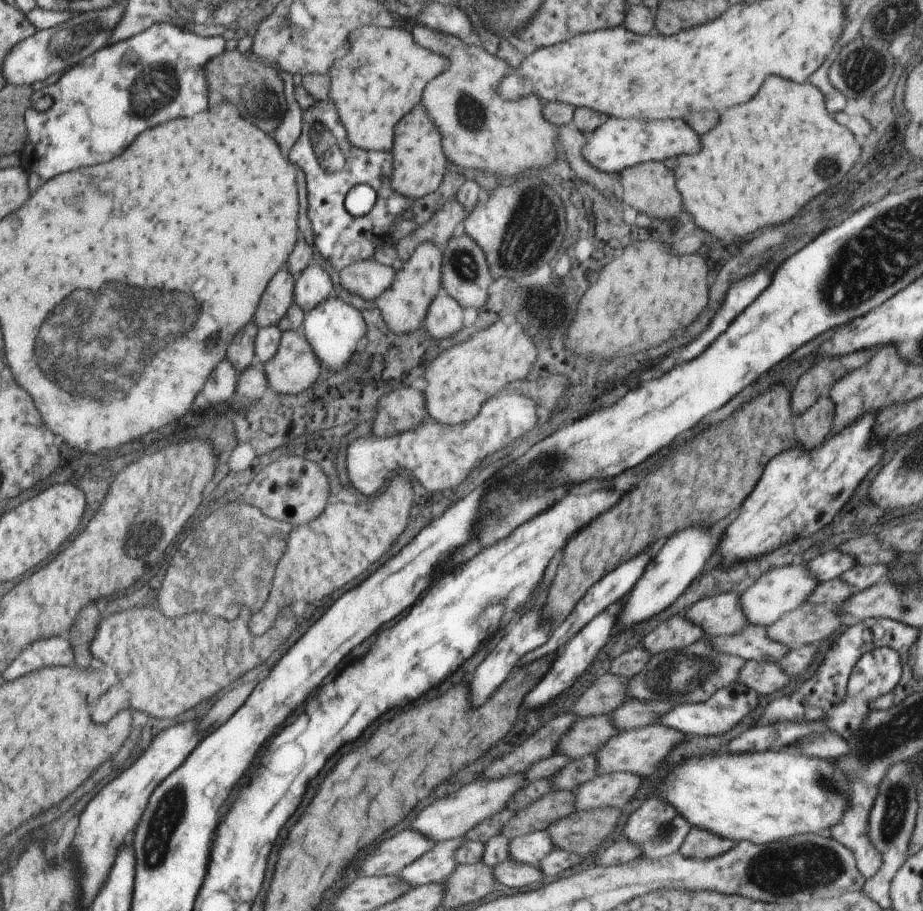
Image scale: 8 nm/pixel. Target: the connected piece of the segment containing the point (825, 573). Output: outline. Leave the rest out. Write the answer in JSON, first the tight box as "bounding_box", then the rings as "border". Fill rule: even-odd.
{"bounding_box":[806,550,857,581],"border":[[[833,550],[806,562],[809,571],[819,581],[838,579],[842,573],[857,564],[855,558],[839,550]]]}

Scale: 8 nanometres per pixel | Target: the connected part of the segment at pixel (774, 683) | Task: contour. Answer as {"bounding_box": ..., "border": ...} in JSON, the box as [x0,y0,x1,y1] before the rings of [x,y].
{"bounding_box":[737,661,792,697],"border":[[[747,661],[737,680],[763,697],[788,686],[792,677],[778,663]]]}

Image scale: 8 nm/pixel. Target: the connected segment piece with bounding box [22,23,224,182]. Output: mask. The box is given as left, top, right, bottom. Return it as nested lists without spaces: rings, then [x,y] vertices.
[[[173,23],[155,24],[134,37],[106,44],[55,84],[33,92],[31,104],[48,96],[52,105],[40,112],[29,106],[23,114],[27,135],[22,152],[28,162],[32,160],[28,173],[36,173],[46,182],[54,174],[108,162],[120,156],[146,128],[204,112],[209,93],[204,70],[222,50],[221,34],[196,36]]]

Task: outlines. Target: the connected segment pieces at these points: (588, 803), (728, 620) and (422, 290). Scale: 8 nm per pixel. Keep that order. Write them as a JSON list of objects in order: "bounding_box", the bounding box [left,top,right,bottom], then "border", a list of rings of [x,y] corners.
[{"bounding_box":[574,772,642,810],"border":[[[627,772],[598,775],[581,784],[574,792],[576,808],[594,810],[614,807],[622,810],[640,790],[642,778]]]},{"bounding_box":[684,593,750,636],"border":[[[736,593],[705,598],[686,610],[684,617],[701,626],[707,636],[735,635],[750,625],[741,609],[740,599]]]},{"bounding_box":[375,243,443,334],"border":[[[421,243],[416,247],[414,254],[404,262],[402,270],[396,272],[393,285],[375,300],[392,332],[410,334],[422,326],[430,303],[439,295],[442,288],[442,263],[443,253],[440,248],[432,243]]]}]

